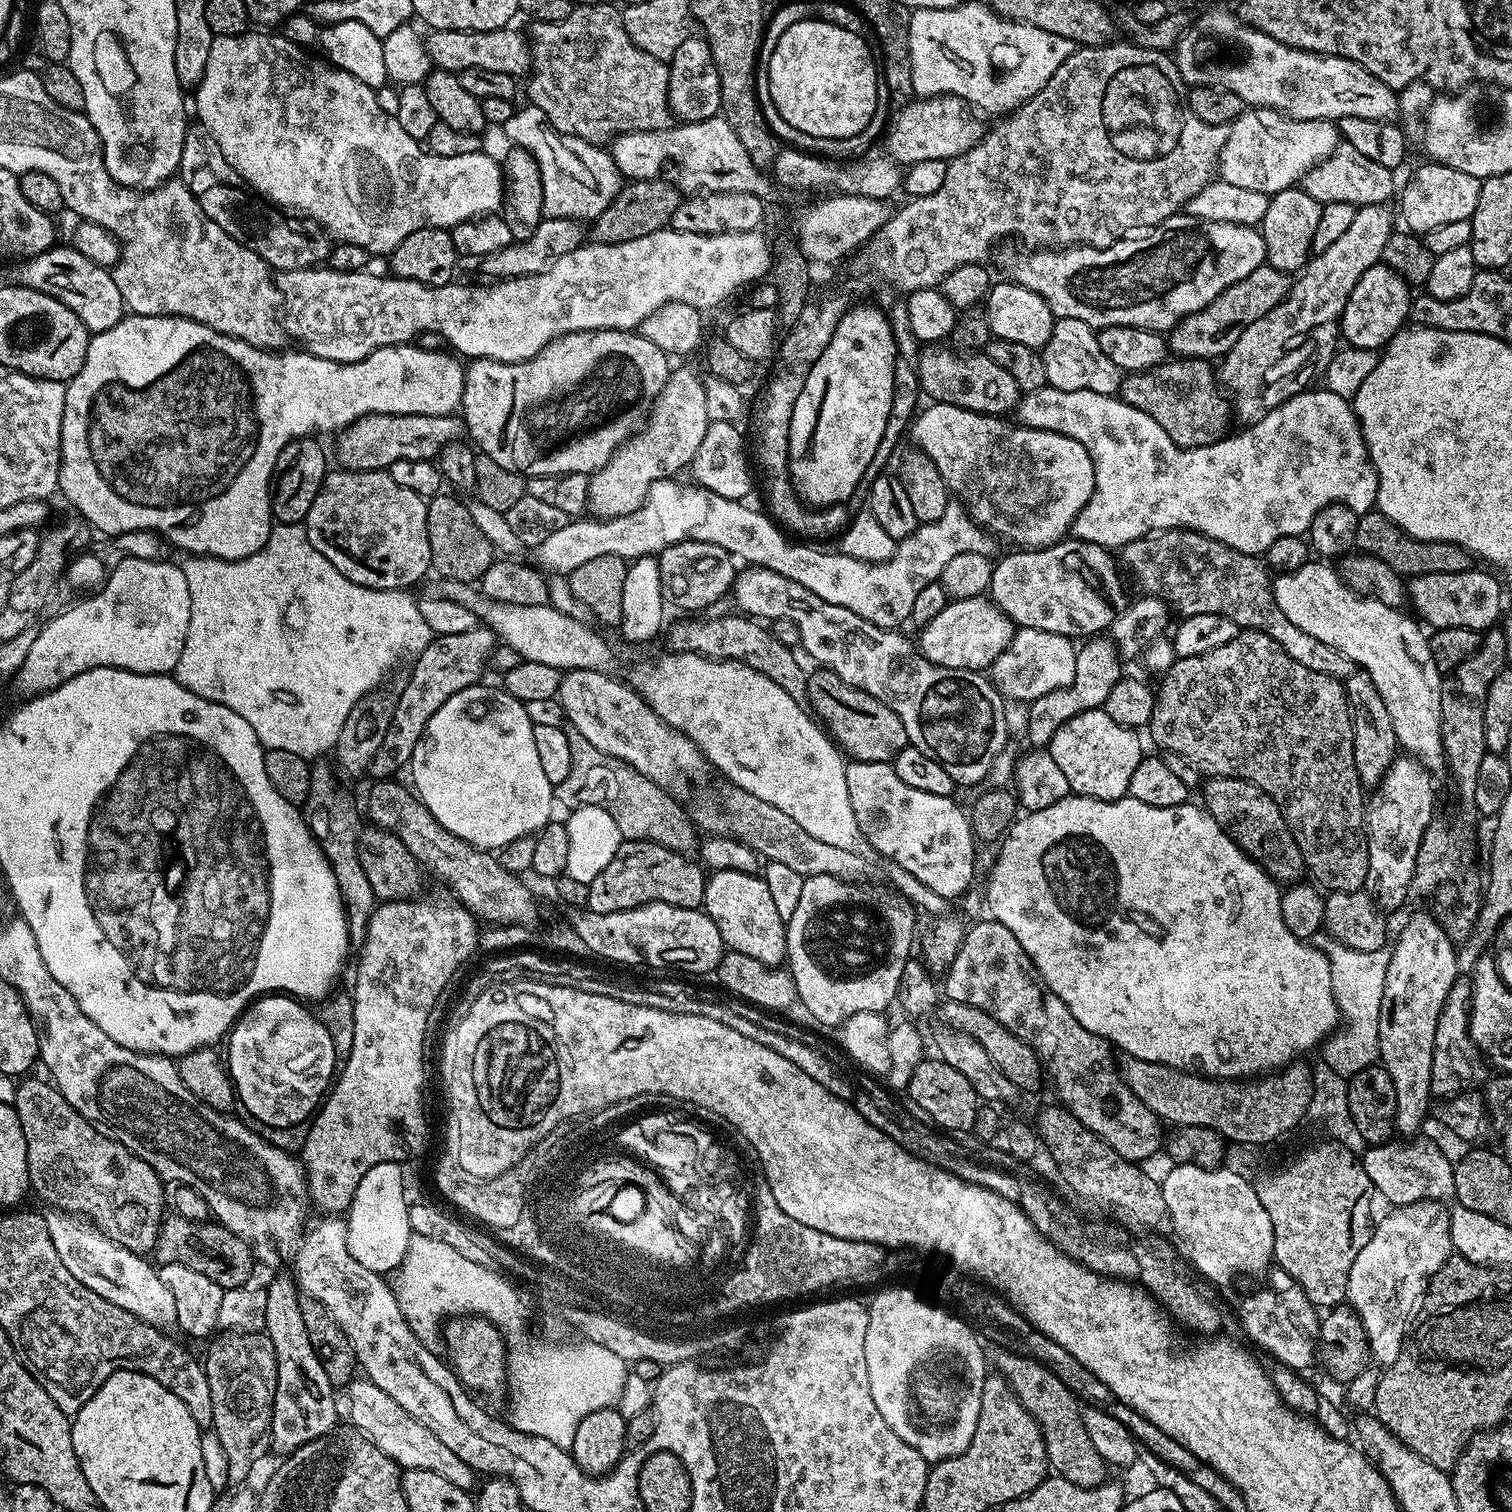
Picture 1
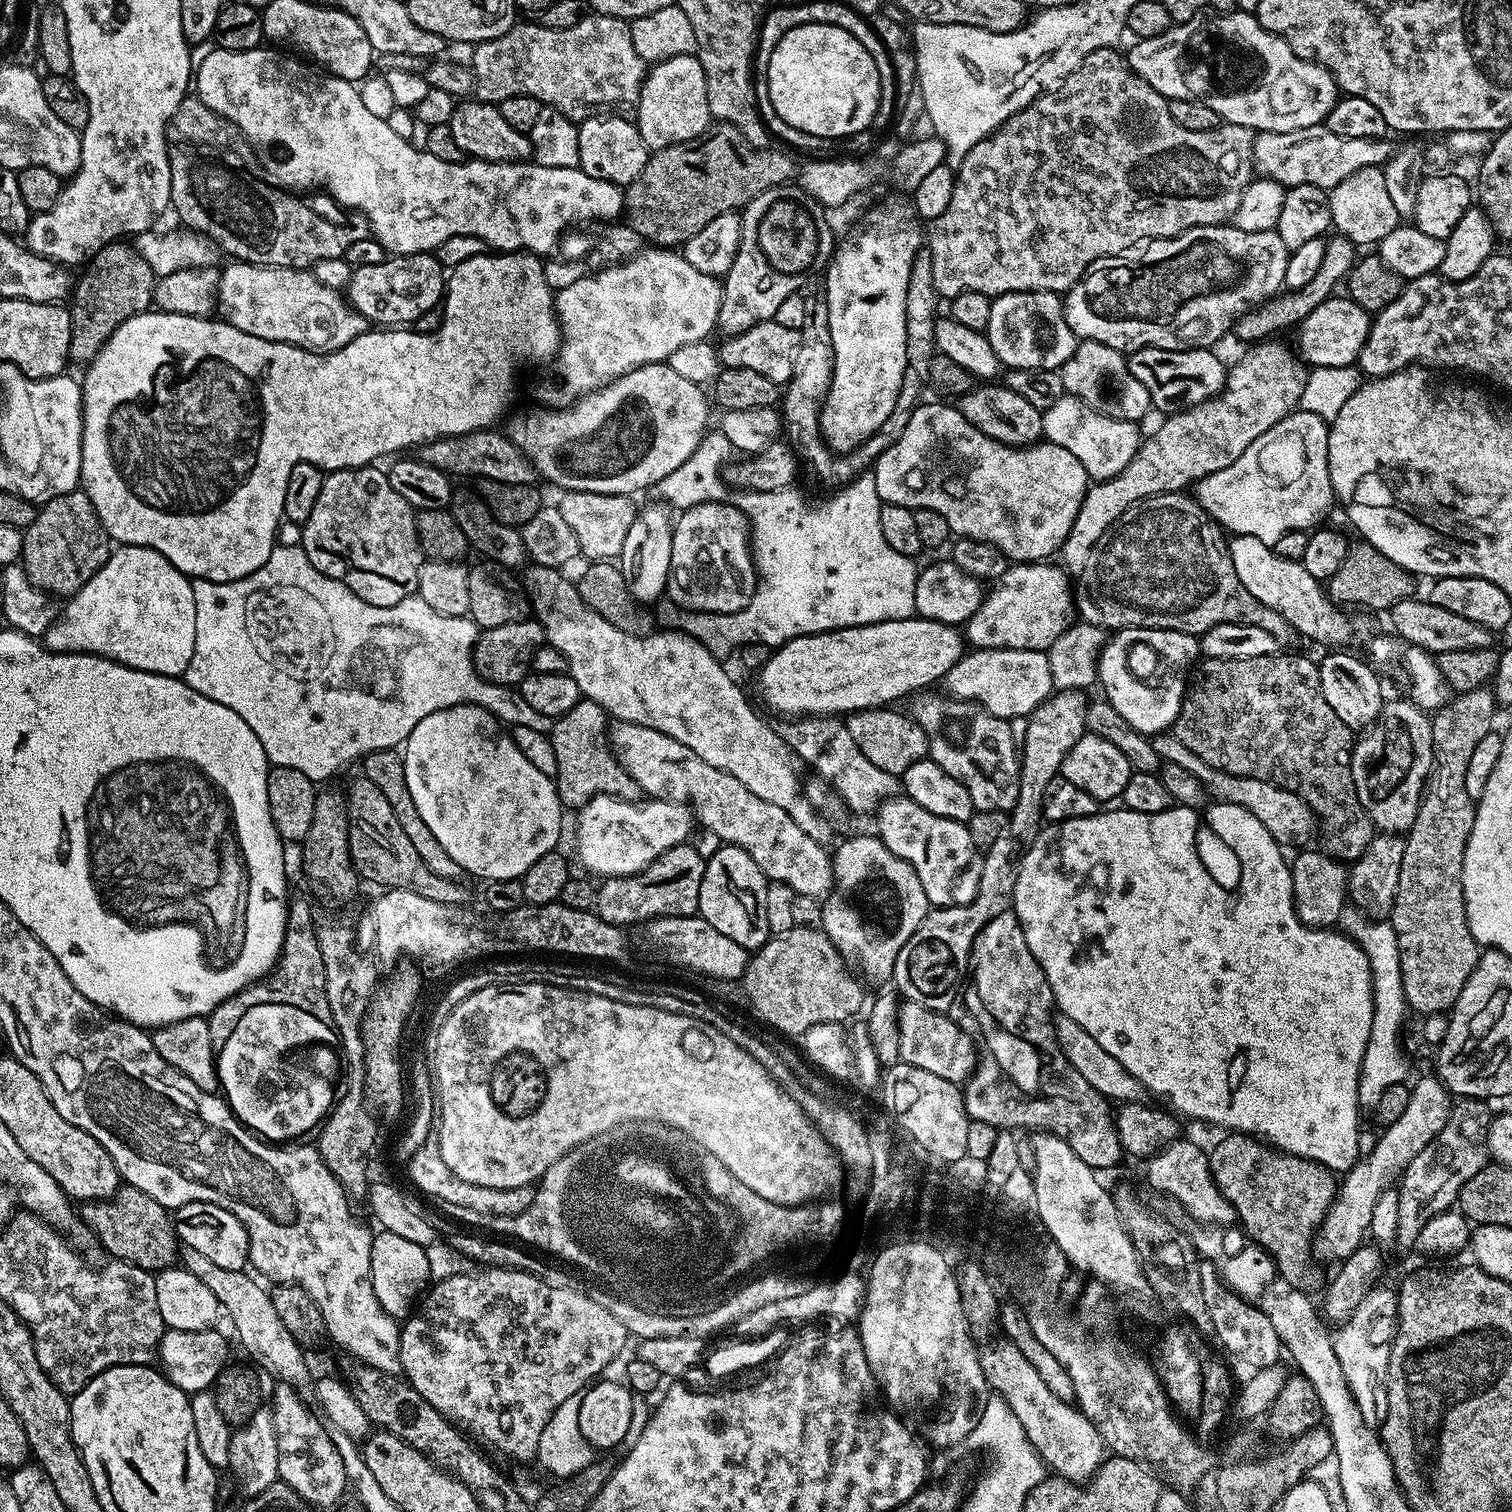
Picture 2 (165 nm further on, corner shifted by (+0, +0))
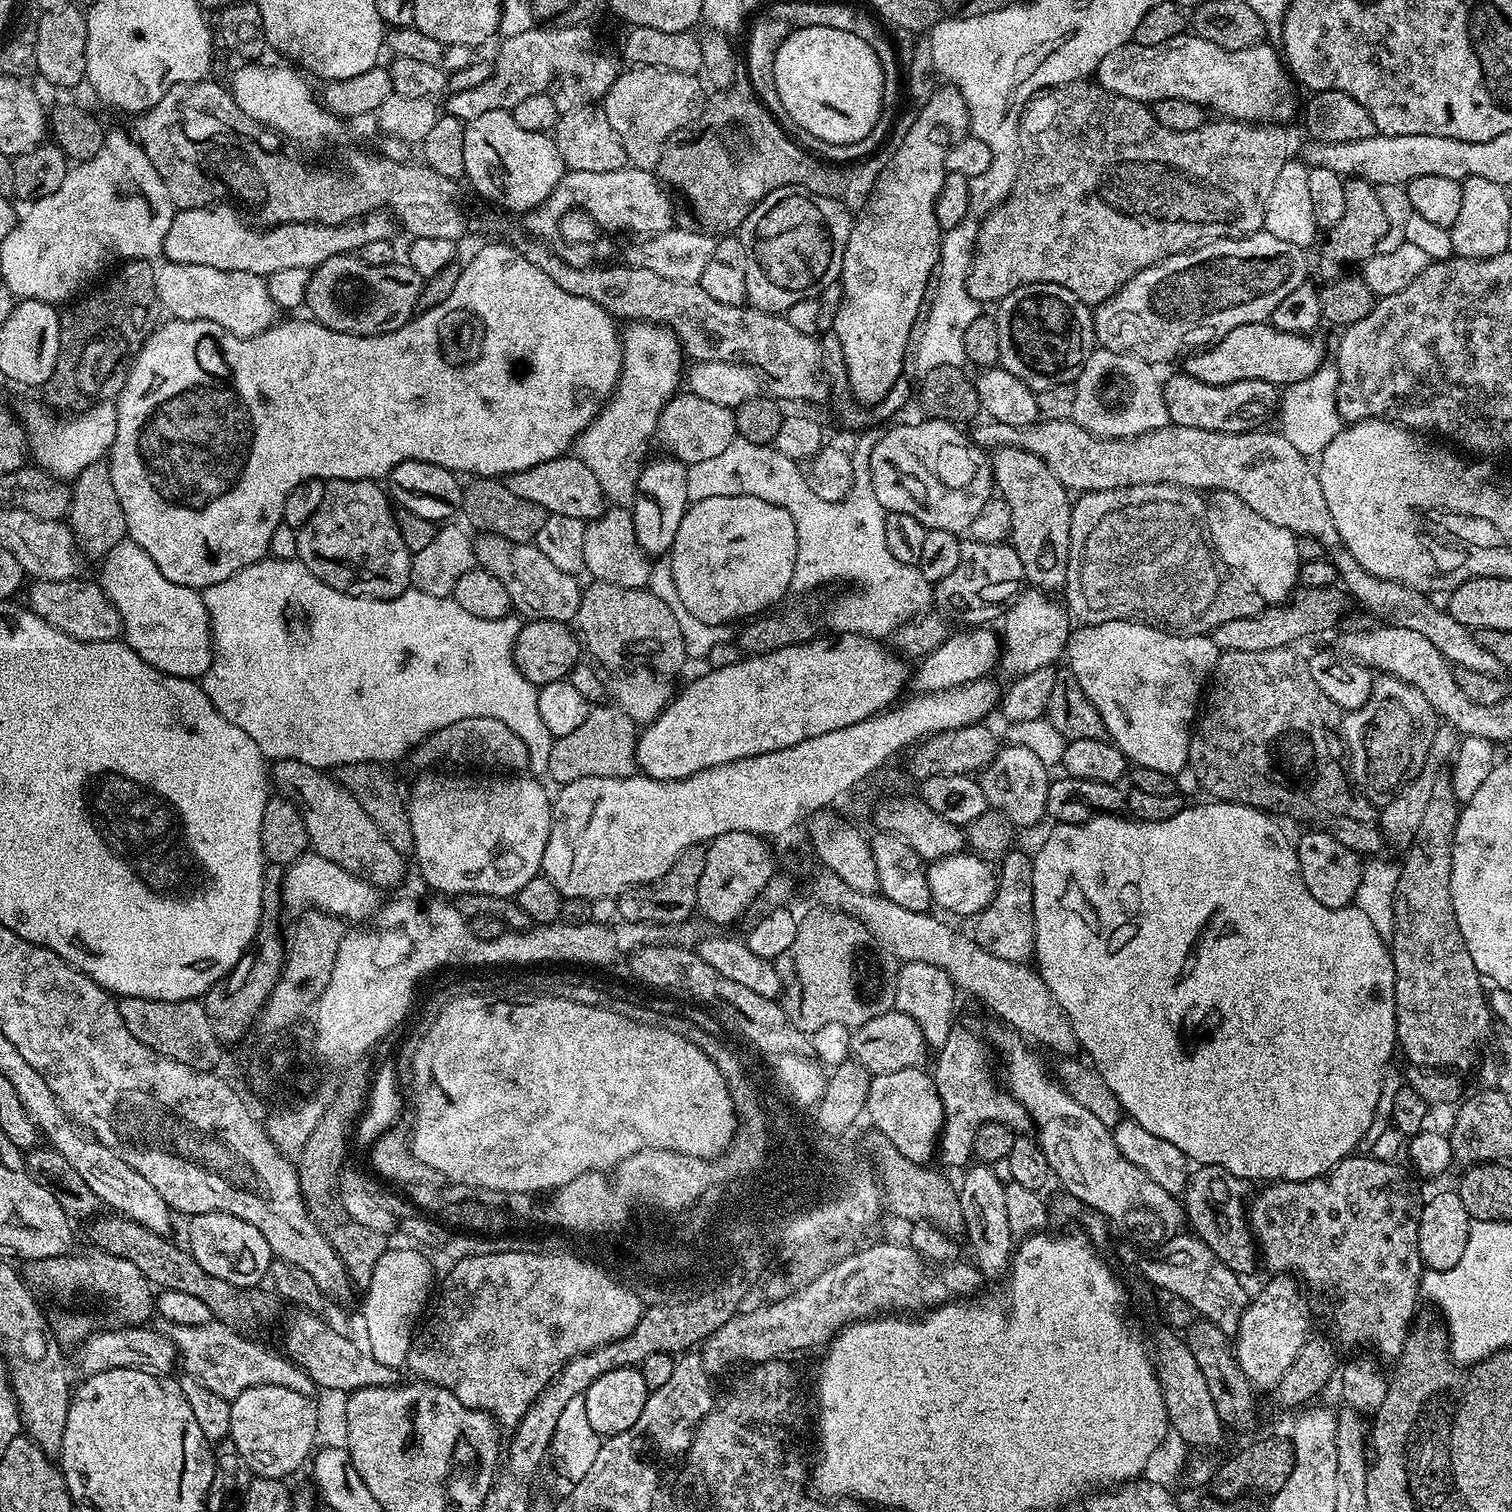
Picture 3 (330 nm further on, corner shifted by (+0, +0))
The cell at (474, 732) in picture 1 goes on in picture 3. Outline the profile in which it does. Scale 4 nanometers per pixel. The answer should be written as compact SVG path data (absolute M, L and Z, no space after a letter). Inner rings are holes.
M504 774L499 778L501 780L471 780L468 776L420 776L416 780L416 785L412 788L412 797L409 795L406 800L406 807L408 810L408 817L410 818L410 830L414 834L414 846L416 851L414 853L414 859L416 859L416 864L420 867L420 876L433 888L433 893L443 894L445 897L454 898L458 895L468 895L473 892L479 896L506 896L509 898L515 897L518 890L522 890L522 886L526 886L526 882L530 882L530 878L541 875L542 865L544 862L544 851L546 850L546 842L550 838L550 826L552 825L552 800L550 799L550 792L543 788L536 780L527 780L527 775L524 774Z

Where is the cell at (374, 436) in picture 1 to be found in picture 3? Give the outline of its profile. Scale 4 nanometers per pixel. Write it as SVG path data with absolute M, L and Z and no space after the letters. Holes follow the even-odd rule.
M565 454L550 462L542 462L538 466L530 466L528 470L516 472L507 477L508 489L518 498L527 498L542 506L554 516L578 518L582 521L597 520L606 511L606 501L602 486L598 486L598 478L586 462L582 462L574 454Z

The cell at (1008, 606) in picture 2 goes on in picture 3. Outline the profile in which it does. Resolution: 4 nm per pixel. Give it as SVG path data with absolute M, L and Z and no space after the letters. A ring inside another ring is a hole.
M968 626L963 630L953 631L930 653L923 657L920 664L914 668L915 691L941 692L947 688L957 688L963 684L969 684L975 680L983 680L997 671L1002 651L1002 640L999 635L992 633L993 629L988 626Z

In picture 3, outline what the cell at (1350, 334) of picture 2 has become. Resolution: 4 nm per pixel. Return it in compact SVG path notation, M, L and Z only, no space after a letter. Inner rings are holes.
M1271 323L1243 324L1226 334L1215 344L1189 355L1183 361L1183 371L1198 382L1222 386L1243 380L1261 380L1277 386L1287 386L1308 378L1325 363L1324 344L1312 334L1283 332Z

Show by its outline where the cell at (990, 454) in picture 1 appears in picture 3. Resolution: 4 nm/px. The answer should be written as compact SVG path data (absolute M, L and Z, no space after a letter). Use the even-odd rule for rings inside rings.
M924 418L921 421L918 424L902 424L888 432L886 430L875 444L870 462L875 497L887 513L909 514L922 522L924 528L947 530L956 535L965 533L994 492L989 457L959 425L942 419Z

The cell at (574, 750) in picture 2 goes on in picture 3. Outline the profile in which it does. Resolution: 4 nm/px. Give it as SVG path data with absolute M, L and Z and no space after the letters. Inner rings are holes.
M619 706L604 707L593 707L586 714L586 722L582 722L582 726L578 726L578 730L553 739L547 775L553 776L558 782L557 785L563 786L587 776L626 778L637 775L638 725Z

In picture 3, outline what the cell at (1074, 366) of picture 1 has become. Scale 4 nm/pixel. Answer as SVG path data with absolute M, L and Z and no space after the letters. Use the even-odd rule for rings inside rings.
M1097 347L1086 358L1074 382L1071 419L1091 436L1101 436L1104 440L1131 440L1133 436L1165 428L1170 421L1164 385L1156 372L1157 369L1142 358Z

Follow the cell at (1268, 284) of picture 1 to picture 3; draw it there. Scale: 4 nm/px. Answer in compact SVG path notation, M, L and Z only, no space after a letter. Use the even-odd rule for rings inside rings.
M1348 178L1344 181L1346 190L1346 214L1338 218L1335 226L1327 229L1328 236L1319 245L1320 248L1320 272L1325 281L1339 280L1341 276L1359 269L1372 256L1376 255L1378 242L1386 234L1388 223L1386 222L1386 210L1382 210L1382 202L1378 202L1376 193L1377 185L1369 180Z

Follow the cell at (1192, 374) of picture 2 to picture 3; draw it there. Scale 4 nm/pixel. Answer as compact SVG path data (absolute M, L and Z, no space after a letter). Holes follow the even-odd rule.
M1187 374L1163 381L1166 410L1171 423L1178 426L1198 426L1198 430L1215 432L1255 432L1268 419L1275 417L1281 401L1277 385L1261 380L1243 380L1214 386L1198 382Z

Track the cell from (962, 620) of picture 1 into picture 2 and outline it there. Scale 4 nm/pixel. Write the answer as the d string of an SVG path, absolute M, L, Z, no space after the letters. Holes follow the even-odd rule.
M923 618L887 620L886 622L878 622L877 624L863 624L862 626L850 626L849 628L835 628L829 632L815 632L813 636L799 636L790 642L780 645L779 648L771 653L767 662L758 668L758 674L760 674L760 696L778 715L788 716L784 718L803 718L805 716L834 716L840 718L845 714L861 712L867 708L892 706L897 703L895 700L900 700L903 696L908 698L913 694L919 693L921 690L931 689L935 685L932 684L935 680L936 683L943 681L945 674L957 664L965 651L966 640L959 627Z

